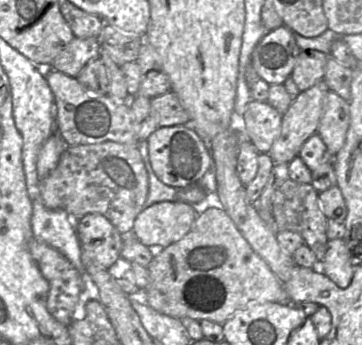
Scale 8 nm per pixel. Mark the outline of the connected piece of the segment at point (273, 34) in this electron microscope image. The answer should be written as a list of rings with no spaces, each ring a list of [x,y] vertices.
[[[285,25],[269,31],[254,47],[251,64],[258,76],[271,84],[283,84],[300,53],[294,32]]]

